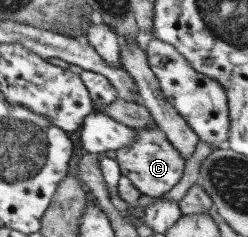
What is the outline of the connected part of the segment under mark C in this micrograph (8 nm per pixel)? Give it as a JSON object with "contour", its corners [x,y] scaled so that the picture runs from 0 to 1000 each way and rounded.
{"contour":[[[573,536],[540,553],[536,595],[460,637],[480,734],[504,743],[565,823],[637,835],[726,759],[746,675],[637,536]]]}

